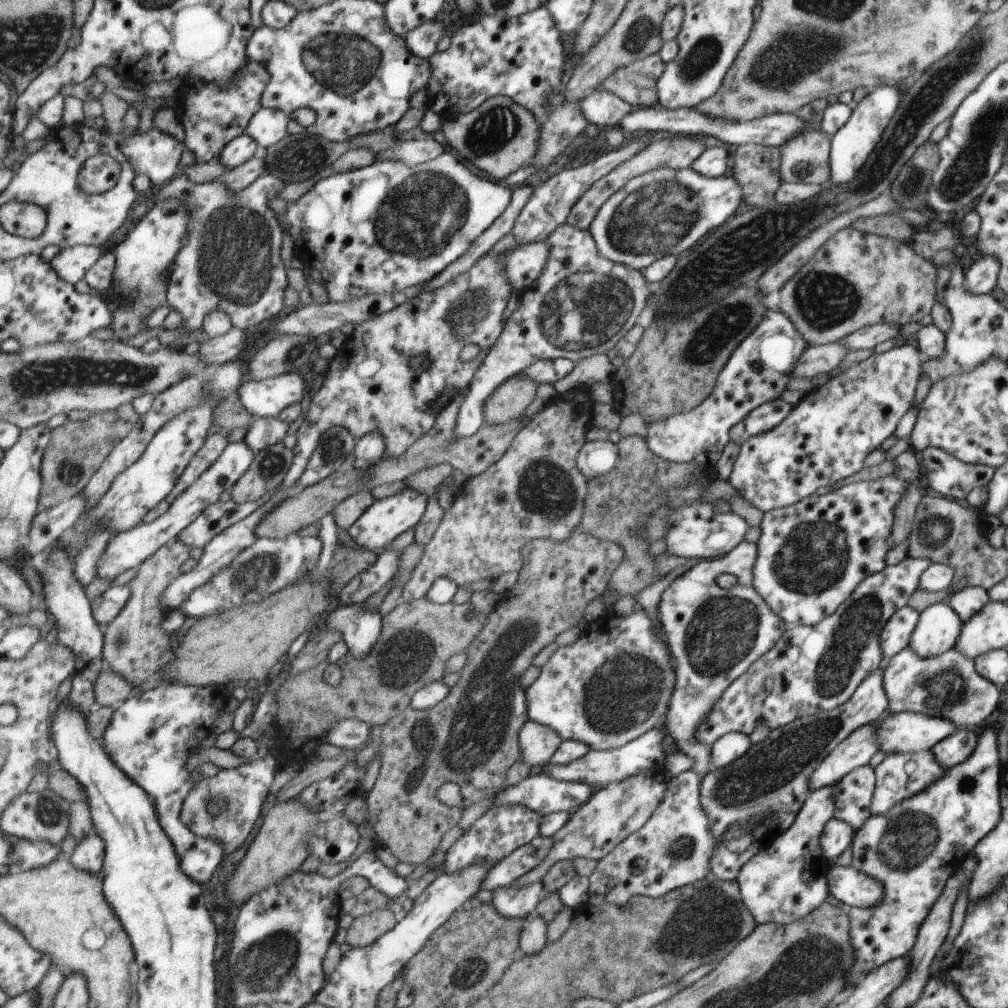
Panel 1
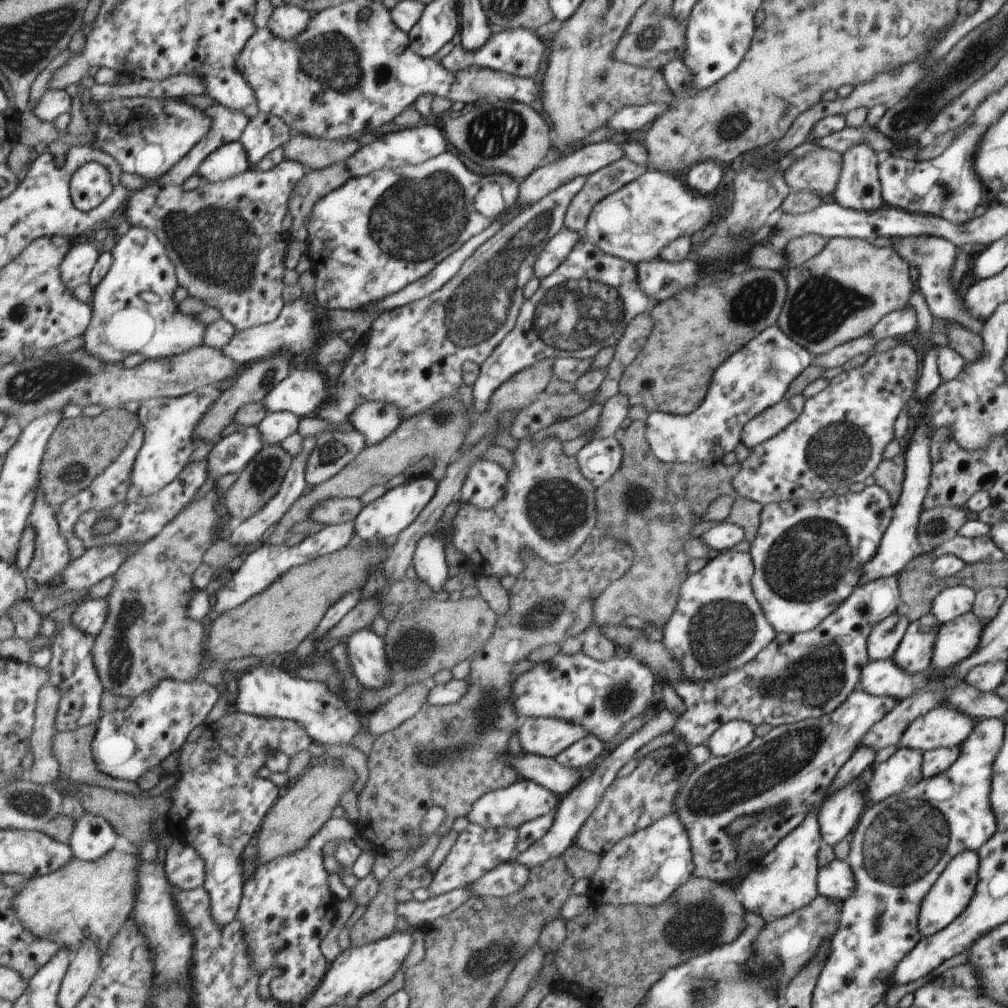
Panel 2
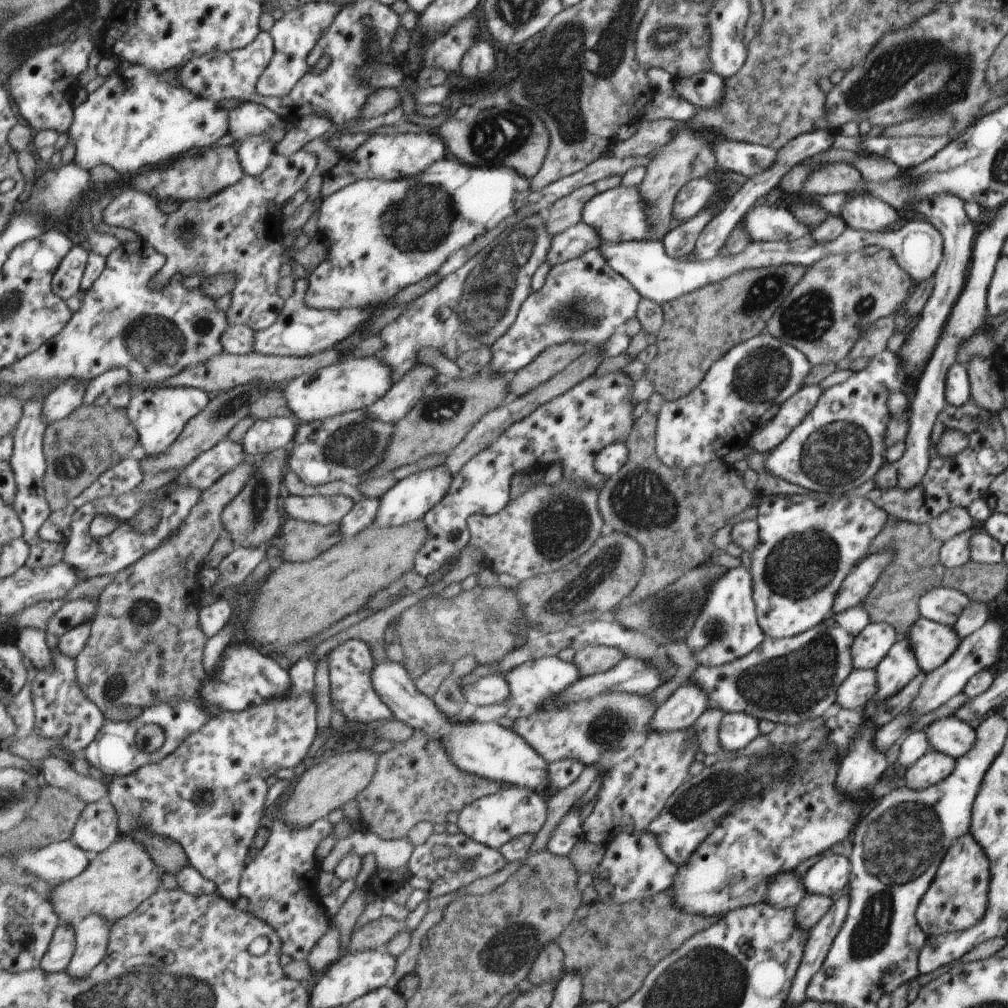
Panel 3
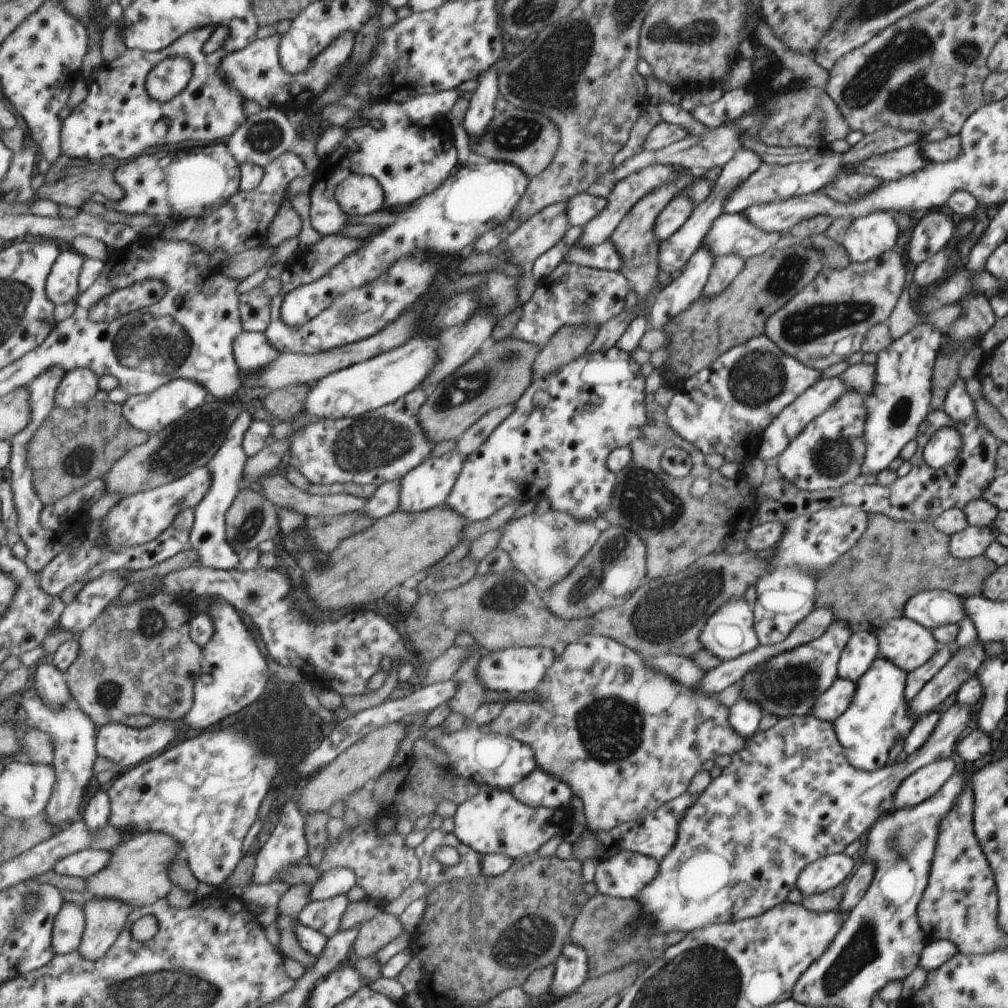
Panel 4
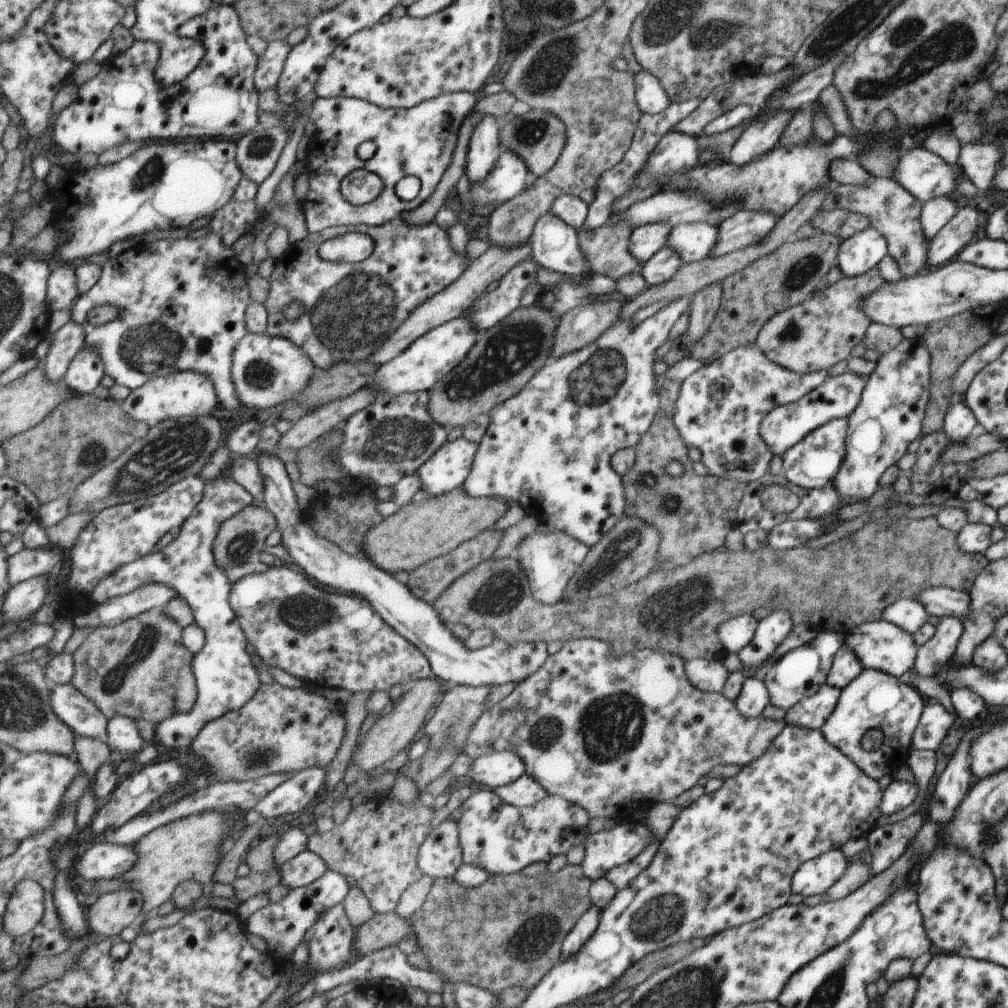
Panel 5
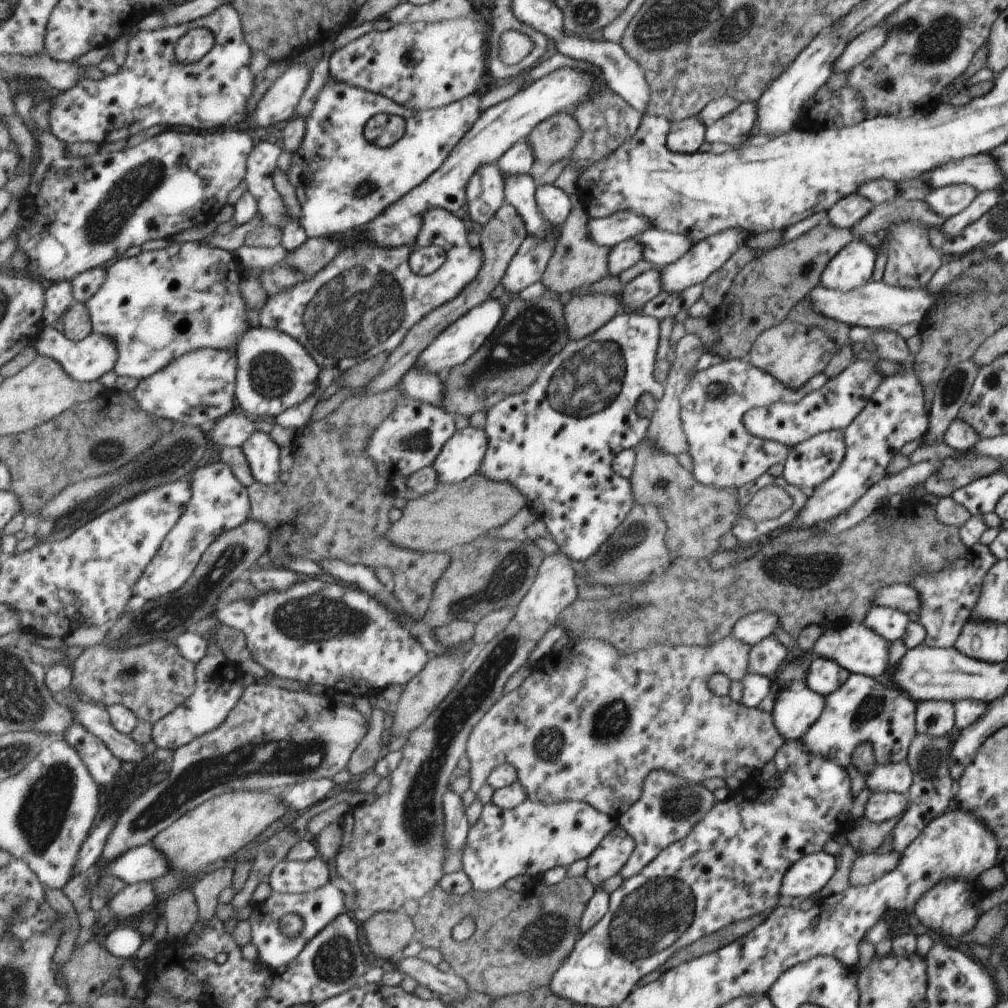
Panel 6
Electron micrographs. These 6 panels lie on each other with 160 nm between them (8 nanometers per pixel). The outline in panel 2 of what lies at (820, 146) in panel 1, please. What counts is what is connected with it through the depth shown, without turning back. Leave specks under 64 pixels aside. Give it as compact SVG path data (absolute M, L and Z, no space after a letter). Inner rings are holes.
M819 147L813 153L796 159L782 175L784 176L785 184L790 186L793 192L811 191L812 193L819 194L825 200L829 200L831 192L834 192L840 180L841 170L842 155L835 151Z

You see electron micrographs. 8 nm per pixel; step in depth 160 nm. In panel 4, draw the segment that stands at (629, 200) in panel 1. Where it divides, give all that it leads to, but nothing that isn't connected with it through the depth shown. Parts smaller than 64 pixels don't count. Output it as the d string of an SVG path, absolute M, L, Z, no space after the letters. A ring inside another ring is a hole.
M579 193L566 199L564 213L568 226L581 228L587 221L593 220L606 206L606 200L587 193Z

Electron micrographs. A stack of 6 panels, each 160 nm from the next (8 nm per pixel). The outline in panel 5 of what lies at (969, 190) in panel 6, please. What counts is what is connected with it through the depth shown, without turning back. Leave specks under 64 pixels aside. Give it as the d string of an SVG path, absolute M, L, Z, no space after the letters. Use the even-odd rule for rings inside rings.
M945 196L930 198L921 206L921 225L924 237L929 242L930 238L958 212L955 202Z

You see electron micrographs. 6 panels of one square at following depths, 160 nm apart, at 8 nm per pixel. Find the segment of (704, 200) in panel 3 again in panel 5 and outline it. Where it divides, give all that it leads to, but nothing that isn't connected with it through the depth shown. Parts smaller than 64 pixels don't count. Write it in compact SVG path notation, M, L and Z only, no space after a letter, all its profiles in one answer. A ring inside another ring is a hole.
M649 223L630 232L628 252L639 263L644 263L655 251L664 246L671 229L661 223Z

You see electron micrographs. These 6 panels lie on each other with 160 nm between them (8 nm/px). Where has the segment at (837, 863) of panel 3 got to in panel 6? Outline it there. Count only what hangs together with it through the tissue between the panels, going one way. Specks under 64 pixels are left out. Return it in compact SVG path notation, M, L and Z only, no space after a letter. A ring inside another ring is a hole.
M823 851L803 856L786 870L786 874L782 878L781 895L789 896L789 898L797 896L800 899L807 899L809 894L821 890L827 884L827 880L833 876L833 872L835 872L835 856L829 856Z

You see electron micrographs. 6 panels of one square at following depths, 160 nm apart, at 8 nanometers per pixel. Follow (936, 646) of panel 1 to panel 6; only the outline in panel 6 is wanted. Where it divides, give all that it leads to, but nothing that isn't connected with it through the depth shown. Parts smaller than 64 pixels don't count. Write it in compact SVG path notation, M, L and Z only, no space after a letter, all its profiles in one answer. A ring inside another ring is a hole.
M861 673L850 674L838 689L824 698L825 708L818 720L797 740L812 757L836 761L844 767L850 778L850 790L856 797L865 788L865 776L853 764L855 750L868 740L873 748L873 756L880 765L905 762L907 750L917 733L915 713L919 702L915 702L906 691L895 687L888 676L869 678Z

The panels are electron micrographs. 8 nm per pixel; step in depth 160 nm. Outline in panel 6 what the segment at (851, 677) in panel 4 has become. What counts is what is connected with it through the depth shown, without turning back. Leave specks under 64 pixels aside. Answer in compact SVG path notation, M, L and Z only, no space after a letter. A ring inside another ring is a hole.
M813 657L807 665L803 685L818 695L828 695L838 689L850 674L831 659Z

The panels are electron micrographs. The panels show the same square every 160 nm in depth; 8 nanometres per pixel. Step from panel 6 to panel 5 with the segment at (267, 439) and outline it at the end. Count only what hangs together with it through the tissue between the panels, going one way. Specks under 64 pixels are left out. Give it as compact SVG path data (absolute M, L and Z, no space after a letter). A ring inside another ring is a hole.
M261 452L256 460L265 479L264 505L277 517L277 529L282 532L281 544L285 546L293 562L305 570L311 578L315 578L319 584L331 586L341 593L366 598L399 634L423 651L430 659L435 677L439 680L449 685L460 683L474 687L501 686L507 682L519 684L545 664L549 656L545 641L521 642L519 646L509 648L495 644L479 650L468 650L464 641L458 639L453 629L447 626L436 605L417 598L406 584L395 580L391 572L376 565L367 555L348 553L335 543L319 536L310 524L304 522L293 482L281 458L272 453Z

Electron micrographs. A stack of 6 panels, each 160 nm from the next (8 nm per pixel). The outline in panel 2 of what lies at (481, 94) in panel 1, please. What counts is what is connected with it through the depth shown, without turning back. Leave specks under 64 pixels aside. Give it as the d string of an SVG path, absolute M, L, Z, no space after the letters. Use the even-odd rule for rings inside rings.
M518 28L494 34L482 49L475 52L469 52L462 44L459 44L443 58L442 65L452 71L460 71L469 67L485 67L513 74L513 76L533 78L539 69L542 69L546 56L546 46L543 44L543 40L535 34L535 31L528 28Z

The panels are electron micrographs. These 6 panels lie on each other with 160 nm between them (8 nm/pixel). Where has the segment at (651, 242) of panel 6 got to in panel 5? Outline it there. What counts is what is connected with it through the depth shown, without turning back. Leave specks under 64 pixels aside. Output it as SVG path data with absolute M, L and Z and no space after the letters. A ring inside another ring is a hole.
M705 221L679 223L667 233L663 247L674 251L681 265L705 259L716 243L717 227Z

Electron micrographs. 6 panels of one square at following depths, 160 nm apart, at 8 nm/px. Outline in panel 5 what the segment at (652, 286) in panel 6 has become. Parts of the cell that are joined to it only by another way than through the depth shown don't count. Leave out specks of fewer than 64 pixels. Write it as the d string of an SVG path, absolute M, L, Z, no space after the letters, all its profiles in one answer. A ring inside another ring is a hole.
M667 247L655 251L640 268L646 288L667 282L681 266L679 257Z

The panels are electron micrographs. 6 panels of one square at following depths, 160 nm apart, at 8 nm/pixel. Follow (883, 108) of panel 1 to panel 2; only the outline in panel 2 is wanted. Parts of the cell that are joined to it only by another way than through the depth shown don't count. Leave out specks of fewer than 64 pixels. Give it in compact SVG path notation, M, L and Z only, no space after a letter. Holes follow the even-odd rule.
M856 145L841 155L840 180L830 199L856 211L869 213L881 208L884 200L878 181L879 156L867 145Z

